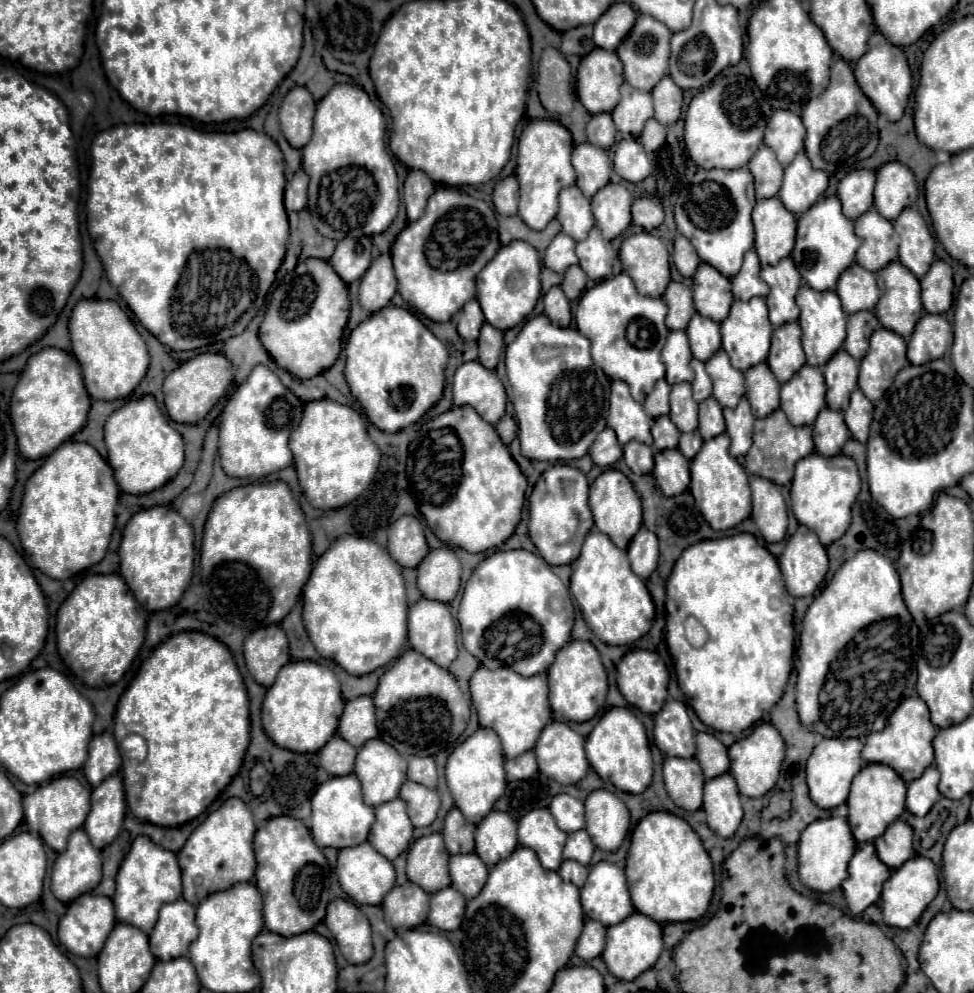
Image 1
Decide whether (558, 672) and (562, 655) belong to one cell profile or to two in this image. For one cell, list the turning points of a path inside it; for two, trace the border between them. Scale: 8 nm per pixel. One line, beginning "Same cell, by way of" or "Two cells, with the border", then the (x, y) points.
Same cell, by way of (558, 664)

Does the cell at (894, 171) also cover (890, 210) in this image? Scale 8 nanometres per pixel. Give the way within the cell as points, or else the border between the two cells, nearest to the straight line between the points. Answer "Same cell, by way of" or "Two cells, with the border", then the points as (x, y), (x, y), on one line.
Same cell, by way of (888, 177), (895, 206)

